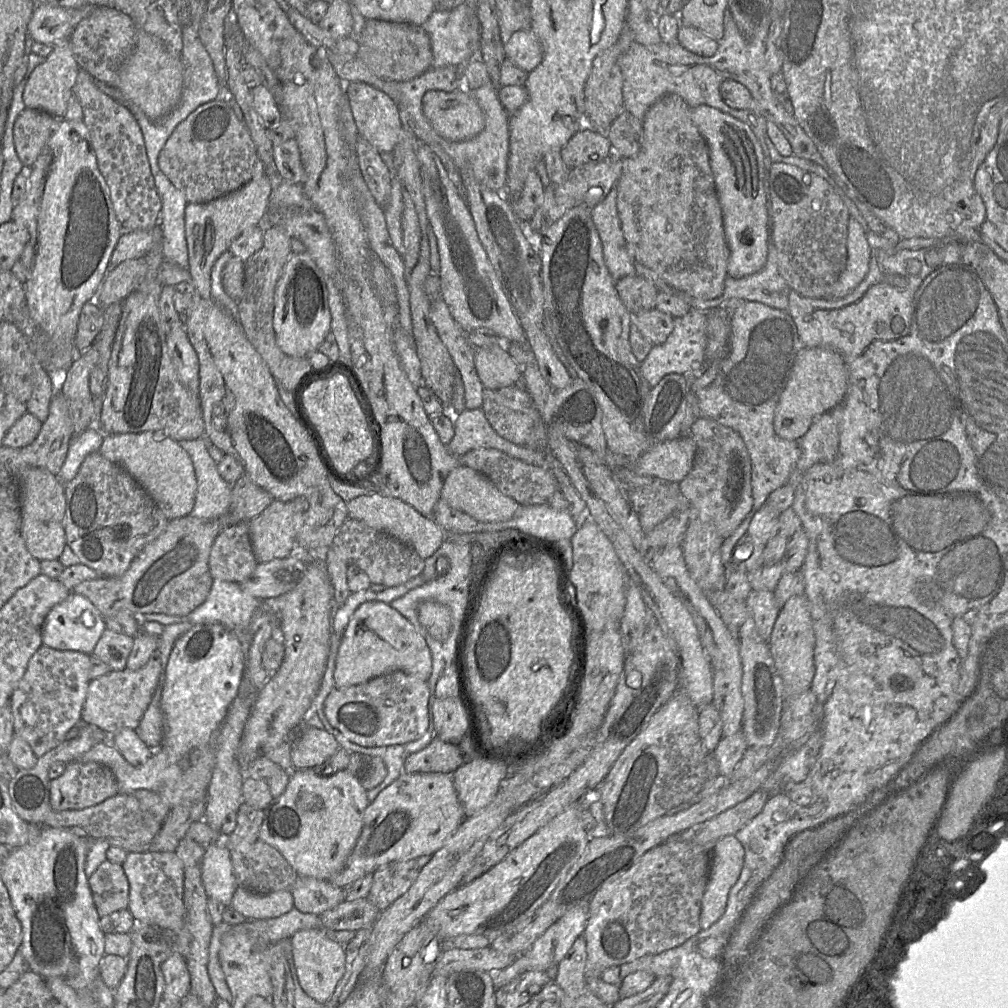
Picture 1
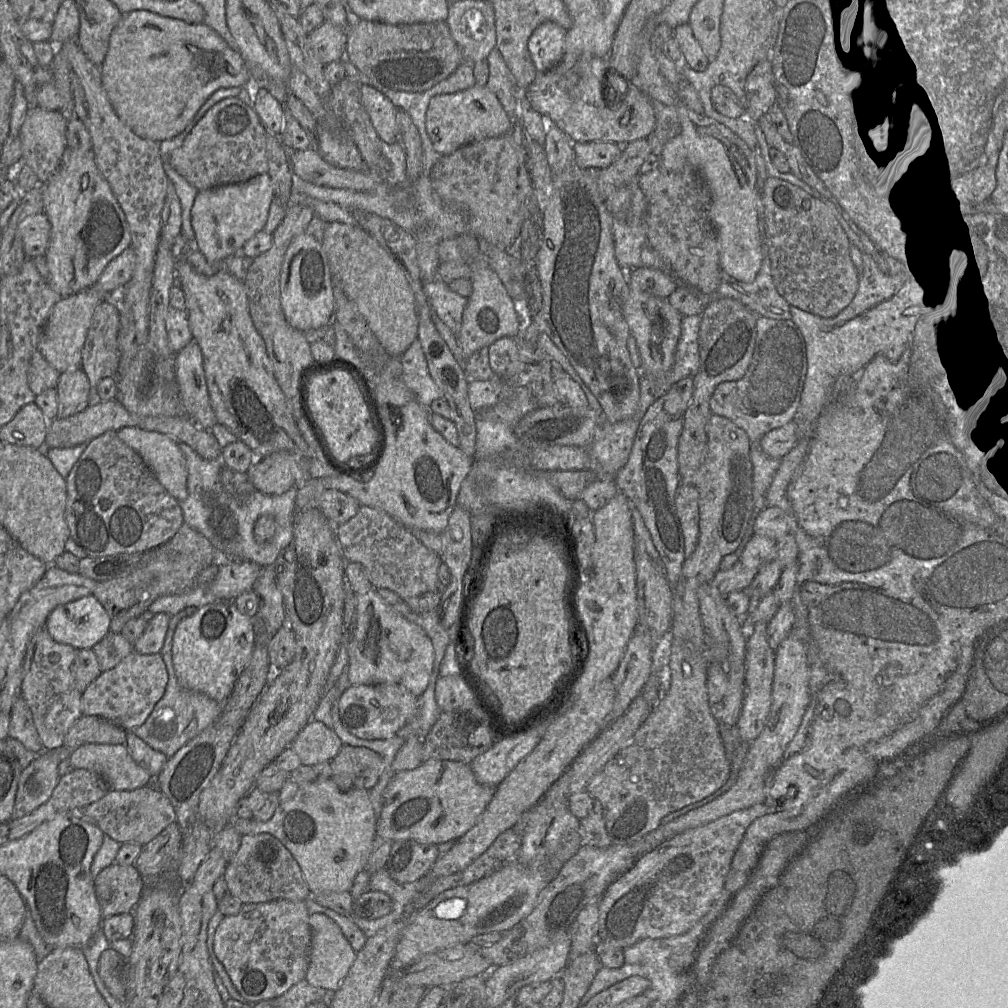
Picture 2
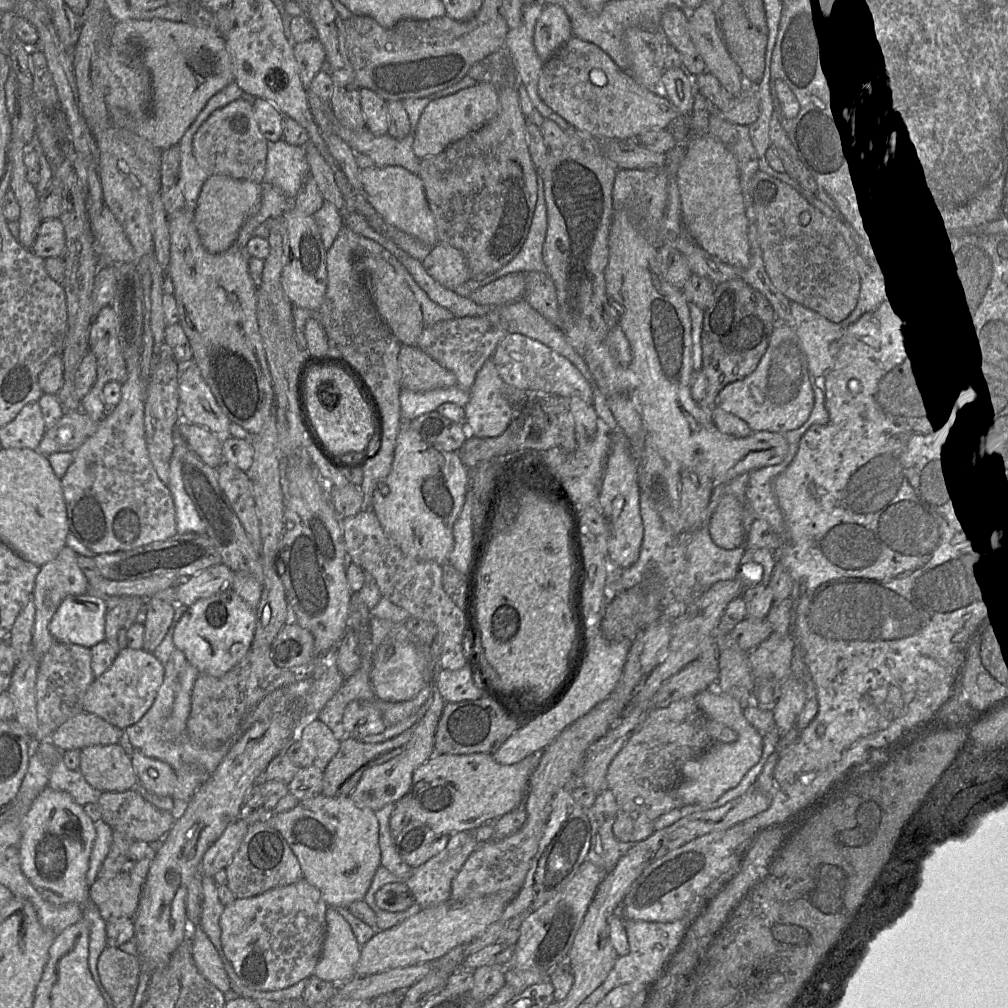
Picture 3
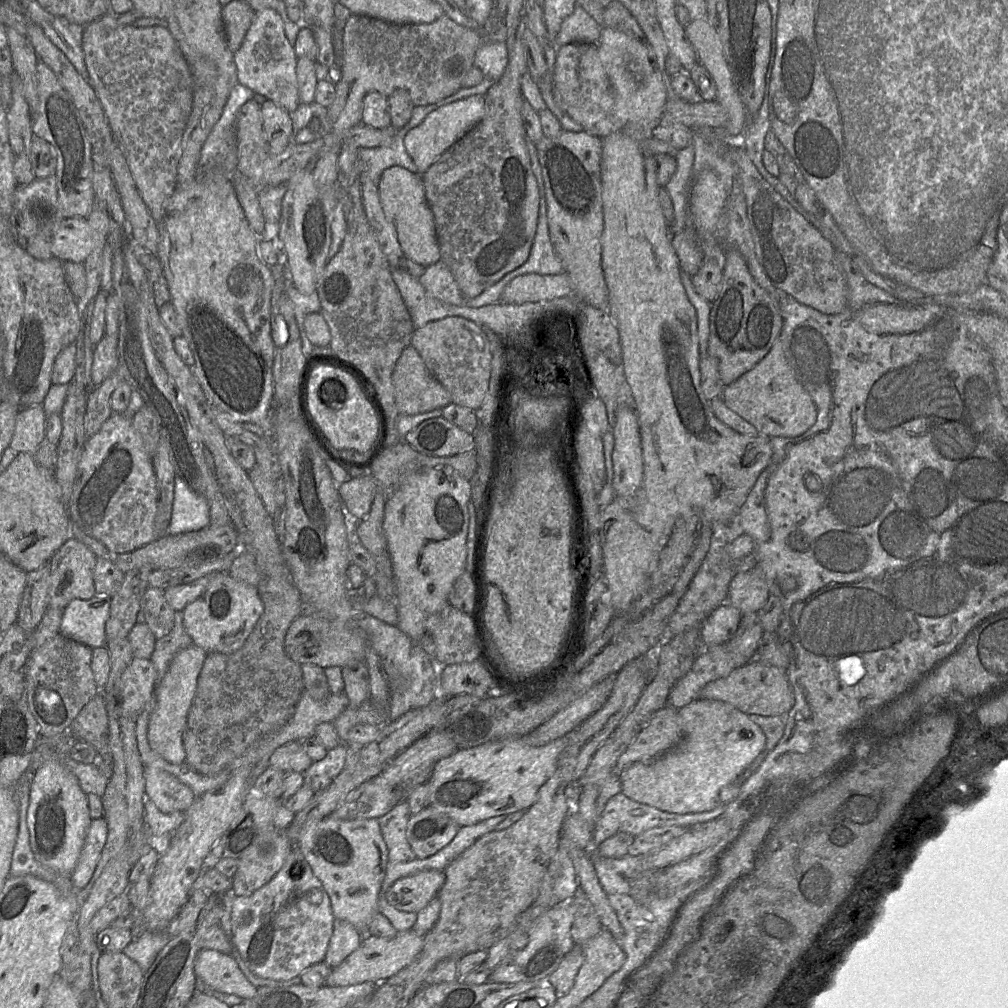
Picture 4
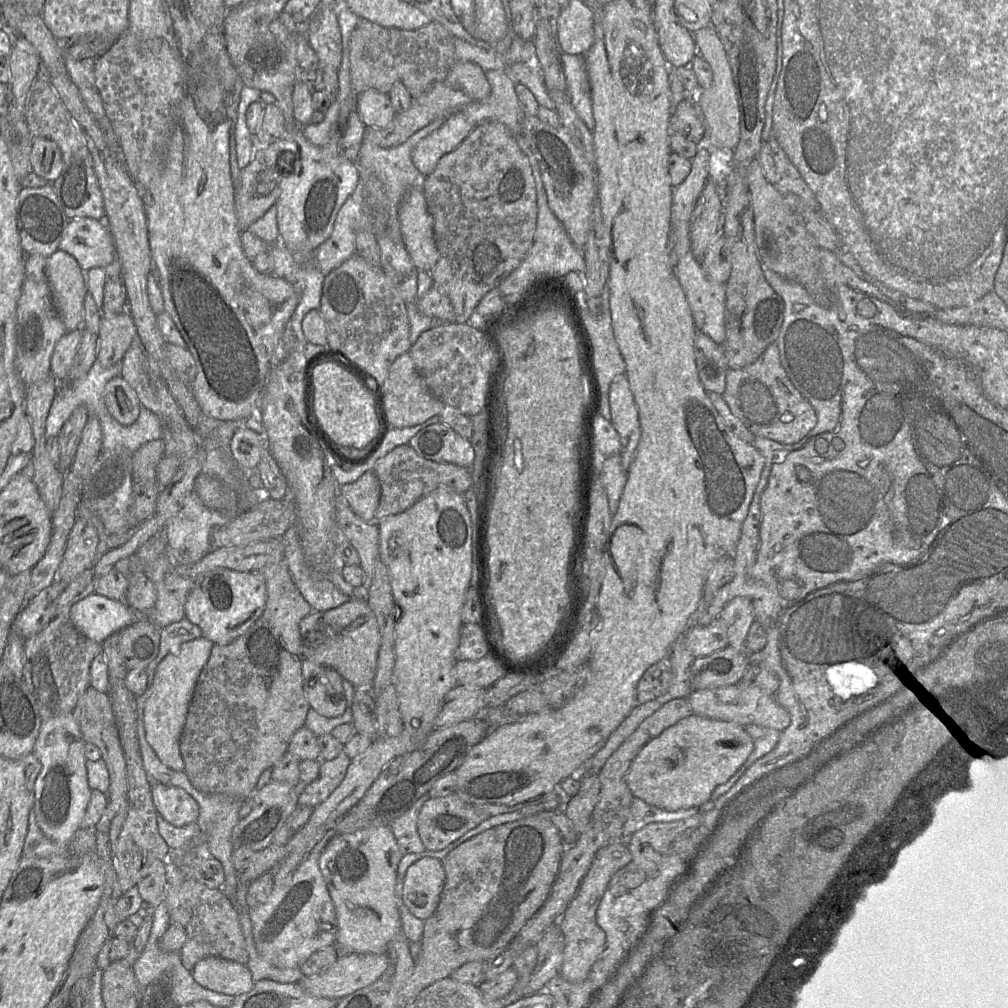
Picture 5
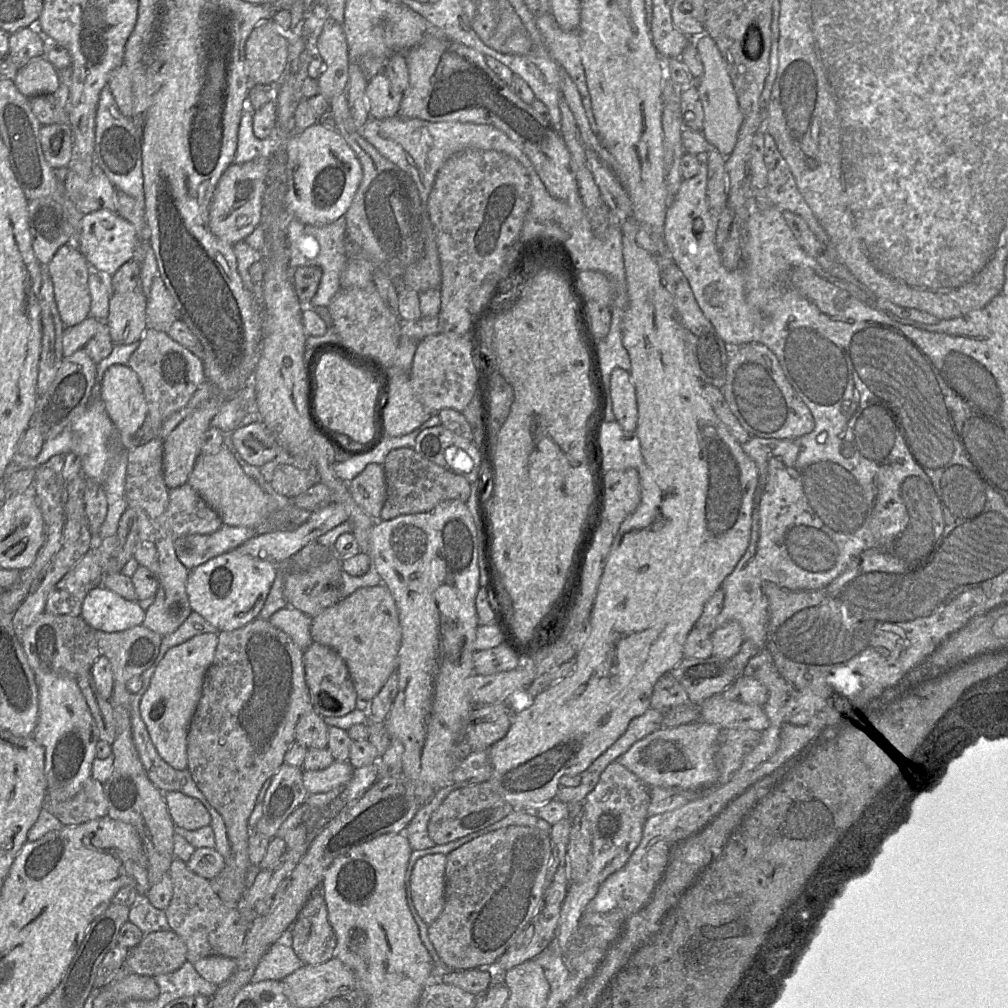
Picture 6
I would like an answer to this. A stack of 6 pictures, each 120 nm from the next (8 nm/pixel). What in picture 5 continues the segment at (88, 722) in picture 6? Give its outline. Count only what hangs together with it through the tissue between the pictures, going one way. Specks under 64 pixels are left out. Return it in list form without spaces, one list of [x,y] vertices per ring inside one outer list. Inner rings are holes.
[[[73,712],[42,720],[33,748],[42,765],[34,786],[33,811],[41,831],[57,843],[68,844],[73,839],[89,804],[91,789],[87,780],[85,745]]]

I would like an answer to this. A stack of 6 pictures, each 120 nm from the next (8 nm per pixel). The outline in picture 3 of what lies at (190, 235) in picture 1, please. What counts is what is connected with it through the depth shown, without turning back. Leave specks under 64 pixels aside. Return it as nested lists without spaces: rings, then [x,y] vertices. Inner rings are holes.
[[[218,174],[203,184],[194,210],[194,223],[205,249],[211,254],[228,250],[236,241],[246,219],[261,203],[262,184]]]

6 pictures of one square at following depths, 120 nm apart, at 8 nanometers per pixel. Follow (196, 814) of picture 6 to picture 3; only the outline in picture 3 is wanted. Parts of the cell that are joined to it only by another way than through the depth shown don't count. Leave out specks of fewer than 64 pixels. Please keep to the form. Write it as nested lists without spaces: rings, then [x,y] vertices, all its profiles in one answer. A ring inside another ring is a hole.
[[[137,749],[132,750],[131,758],[140,785],[156,795],[172,796],[177,777],[169,764],[148,757]]]

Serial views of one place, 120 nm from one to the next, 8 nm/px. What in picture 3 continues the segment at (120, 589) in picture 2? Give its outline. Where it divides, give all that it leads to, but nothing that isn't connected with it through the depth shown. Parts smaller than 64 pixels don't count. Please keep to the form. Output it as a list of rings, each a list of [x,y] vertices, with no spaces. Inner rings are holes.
[[[110,596],[106,600],[105,640],[119,652],[127,647],[126,635],[138,612],[146,607],[146,599],[139,596]]]

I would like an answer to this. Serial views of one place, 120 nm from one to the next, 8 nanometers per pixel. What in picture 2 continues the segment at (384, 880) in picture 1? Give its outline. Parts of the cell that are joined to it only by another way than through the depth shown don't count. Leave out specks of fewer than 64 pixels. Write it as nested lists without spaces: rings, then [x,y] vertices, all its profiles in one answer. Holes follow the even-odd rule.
[[[399,840],[393,842],[385,868],[398,883],[410,883],[427,875],[439,856],[435,844]]]

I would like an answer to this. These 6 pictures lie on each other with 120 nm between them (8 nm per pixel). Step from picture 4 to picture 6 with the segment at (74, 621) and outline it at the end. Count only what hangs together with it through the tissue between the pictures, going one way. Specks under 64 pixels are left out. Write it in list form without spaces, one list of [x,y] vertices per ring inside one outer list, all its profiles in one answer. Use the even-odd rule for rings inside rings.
[[[100,586],[91,590],[85,597],[80,616],[94,630],[113,633],[142,625],[145,615],[146,612],[138,602],[128,601],[115,592]]]

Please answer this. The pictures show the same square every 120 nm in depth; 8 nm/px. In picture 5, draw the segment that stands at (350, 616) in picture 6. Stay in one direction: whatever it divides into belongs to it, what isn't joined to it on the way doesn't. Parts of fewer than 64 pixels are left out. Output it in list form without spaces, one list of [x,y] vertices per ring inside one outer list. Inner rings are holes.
[[[350,598],[336,608],[314,611],[299,623],[303,660],[337,671],[355,688],[370,689],[376,675],[380,634],[377,619],[365,598]]]

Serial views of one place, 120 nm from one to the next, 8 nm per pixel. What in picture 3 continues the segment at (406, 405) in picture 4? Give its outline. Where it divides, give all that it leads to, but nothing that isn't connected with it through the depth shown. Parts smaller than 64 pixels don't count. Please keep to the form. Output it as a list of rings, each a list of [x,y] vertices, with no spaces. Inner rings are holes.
[[[402,345],[398,354],[401,387],[425,392],[457,385],[455,375],[425,354],[418,346]]]

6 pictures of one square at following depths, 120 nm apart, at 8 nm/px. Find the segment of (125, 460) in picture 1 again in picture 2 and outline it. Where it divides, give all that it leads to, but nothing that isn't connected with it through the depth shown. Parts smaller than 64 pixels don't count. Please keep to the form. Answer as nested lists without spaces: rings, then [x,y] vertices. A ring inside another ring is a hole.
[[[125,427],[117,435],[137,452],[157,480],[178,501],[188,496],[187,466],[178,442],[156,431]]]

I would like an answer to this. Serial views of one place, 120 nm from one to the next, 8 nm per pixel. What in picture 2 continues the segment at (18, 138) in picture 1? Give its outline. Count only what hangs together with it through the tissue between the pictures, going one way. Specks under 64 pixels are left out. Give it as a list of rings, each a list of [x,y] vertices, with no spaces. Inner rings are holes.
[[[29,107],[19,129],[21,140],[21,160],[38,177],[39,184],[46,183],[59,167],[64,150],[67,147],[66,127],[68,115],[39,107]]]

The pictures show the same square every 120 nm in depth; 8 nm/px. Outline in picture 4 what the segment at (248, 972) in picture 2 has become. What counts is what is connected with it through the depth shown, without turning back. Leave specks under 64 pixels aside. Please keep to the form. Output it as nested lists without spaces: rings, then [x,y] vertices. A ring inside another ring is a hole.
[[[294,848],[275,877],[250,896],[234,896],[231,942],[256,976],[289,980],[324,960],[333,934],[330,898],[302,853]]]

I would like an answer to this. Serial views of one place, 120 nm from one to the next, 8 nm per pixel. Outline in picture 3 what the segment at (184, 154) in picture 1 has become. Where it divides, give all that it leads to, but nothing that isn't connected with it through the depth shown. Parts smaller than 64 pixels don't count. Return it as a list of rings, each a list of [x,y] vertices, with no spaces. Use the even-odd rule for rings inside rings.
[[[237,99],[215,110],[198,128],[192,141],[198,165],[210,176],[226,175],[261,183],[266,169],[267,140],[262,135],[252,104]]]

